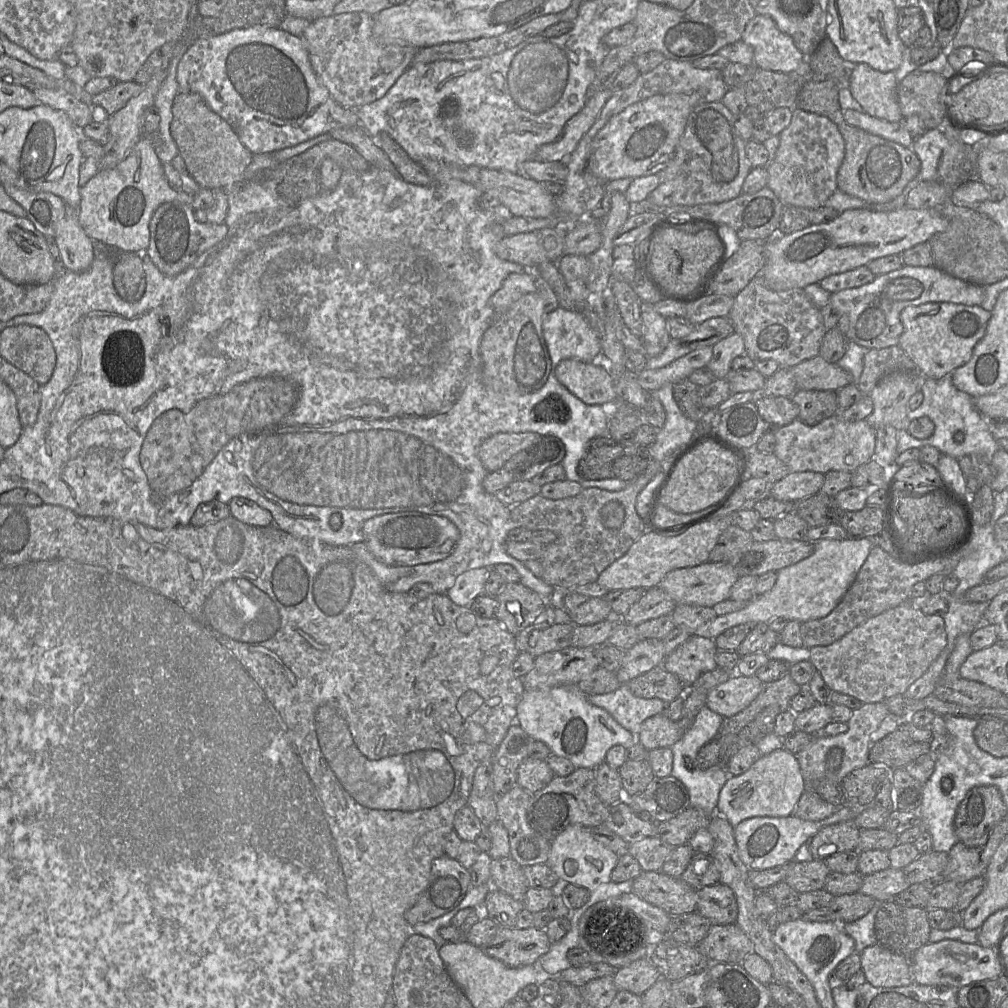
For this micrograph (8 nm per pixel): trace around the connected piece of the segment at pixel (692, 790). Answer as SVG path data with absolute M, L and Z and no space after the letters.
M704 706L697 714L692 725L672 747L673 768L671 775L680 780L687 788L690 796L690 806L703 811L711 818L717 811L720 791L729 779L725 766L712 766L708 769L699 769L696 765L696 756L699 750L712 739L717 737L724 718Z

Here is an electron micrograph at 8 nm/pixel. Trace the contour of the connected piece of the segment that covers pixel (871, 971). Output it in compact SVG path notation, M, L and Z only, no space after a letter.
M877 943L865 948L860 959L866 981L874 987L901 987L914 982L908 958Z

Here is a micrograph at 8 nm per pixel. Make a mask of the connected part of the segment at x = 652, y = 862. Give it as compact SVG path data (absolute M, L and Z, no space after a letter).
M656 835L631 843L628 853L639 862L642 871L660 871L674 848Z

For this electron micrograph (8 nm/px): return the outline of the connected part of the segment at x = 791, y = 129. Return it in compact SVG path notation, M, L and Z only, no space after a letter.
M795 106L789 125L778 134L779 147L774 160L766 166L767 186L784 206L797 206L815 210L824 206L826 200L838 189L837 172L845 155L845 142L837 125L826 116L808 112Z

